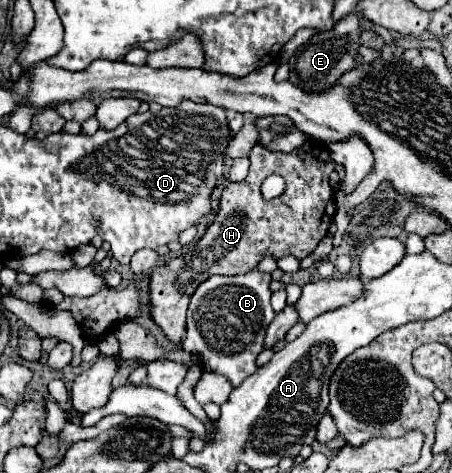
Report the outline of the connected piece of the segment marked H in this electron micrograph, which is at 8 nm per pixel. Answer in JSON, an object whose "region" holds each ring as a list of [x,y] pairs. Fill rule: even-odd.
{"region":[[[310,138],[290,154],[272,152],[256,144],[250,150],[248,160],[248,178],[224,188],[218,214],[196,246],[190,252],[154,268],[150,282],[152,318],[172,342],[182,340],[190,296],[206,278],[216,274],[246,274],[266,256],[278,260],[290,254],[302,260],[316,250],[318,242],[326,236],[328,226],[334,220],[336,200],[334,190],[328,184],[328,176],[336,168],[336,162],[332,162],[324,142]],[[270,174],[280,174],[286,180],[288,190],[280,198],[264,200],[260,196],[260,184]]]}

